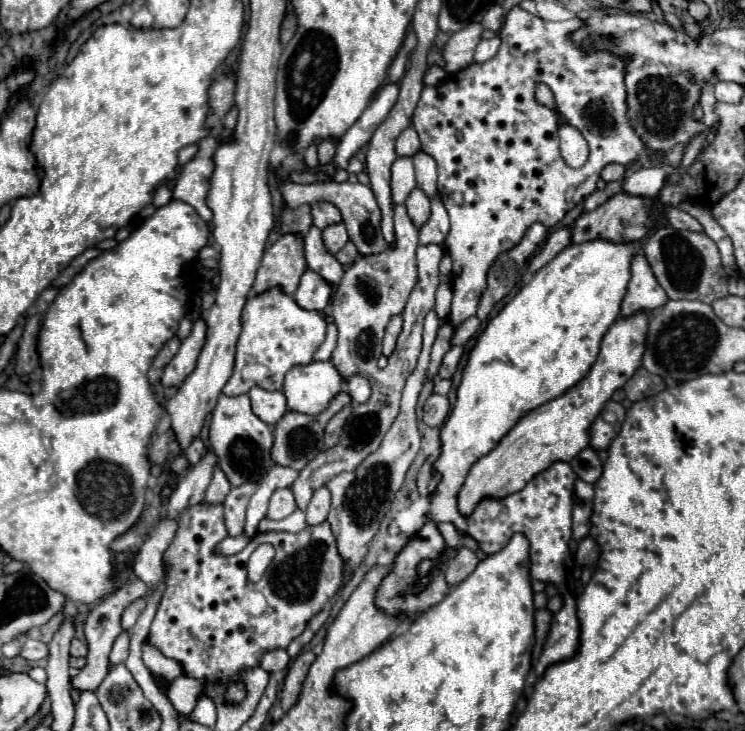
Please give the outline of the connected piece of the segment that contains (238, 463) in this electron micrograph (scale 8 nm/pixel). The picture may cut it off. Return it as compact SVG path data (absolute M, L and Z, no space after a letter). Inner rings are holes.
M219 396L219 402L211 414L209 426L209 444L219 456L219 468L225 472L227 480L233 486L241 486L245 482L261 482L263 476L271 470L271 446L273 446L273 430L269 424L259 420L249 404L249 396Z

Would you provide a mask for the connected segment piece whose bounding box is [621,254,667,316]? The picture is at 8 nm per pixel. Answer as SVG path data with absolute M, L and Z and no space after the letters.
M637 254L631 266L631 282L621 304L621 316L633 316L633 312L655 310L667 302L665 290L657 284L645 256Z

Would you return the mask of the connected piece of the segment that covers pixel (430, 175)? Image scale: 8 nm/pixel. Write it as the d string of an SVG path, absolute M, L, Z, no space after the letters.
M417 152L413 156L413 164L415 164L417 186L421 190L425 190L425 194L429 198L433 198L437 194L437 164L435 164L435 160L425 152Z

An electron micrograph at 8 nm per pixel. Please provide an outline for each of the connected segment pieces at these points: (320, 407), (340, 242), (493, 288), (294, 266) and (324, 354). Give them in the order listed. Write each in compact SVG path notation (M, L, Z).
M311 362L307 366L291 368L283 388L289 410L311 416L323 412L341 390L343 376L333 362Z
M343 222L327 226L323 230L323 244L331 254L337 254L347 242L349 242L349 236L347 236L347 230L345 230Z
M533 224L523 240L511 248L509 252L499 254L499 258L493 262L493 266L489 268L489 280L487 280L487 290L481 296L479 302L479 310L477 310L477 318L481 322L487 320L489 312L493 310L493 306L513 290L513 286L517 284L517 278L521 276L523 266L527 264L529 256L533 256L537 244L545 242L547 238L547 228L543 224Z
M285 234L269 250L265 250L253 284L253 294L279 286L287 296L295 296L299 278L305 270L307 264L303 256L303 240L295 234Z
M329 322L325 342L323 342L323 344L319 346L319 350L315 352L315 360L331 360L331 354L333 354L335 342L337 342L337 328L335 328L333 322Z

